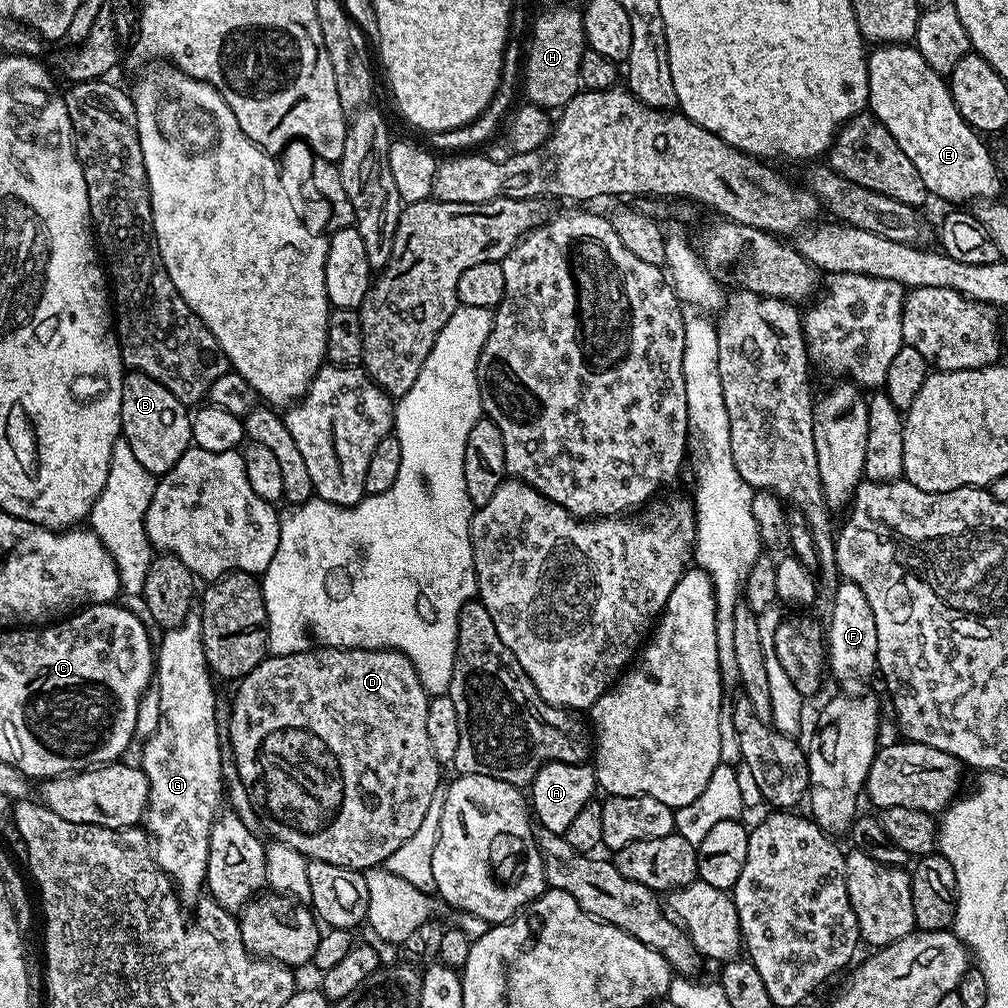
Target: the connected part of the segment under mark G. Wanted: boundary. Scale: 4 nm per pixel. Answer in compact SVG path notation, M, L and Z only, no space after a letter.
M193 614L187 616L177 628L167 629L163 633L164 636L159 637L158 653L156 657L156 667L154 669L154 685L158 688L161 694L161 718L160 725L152 736L147 737L143 741L142 749L144 753L143 770L148 779L150 786L150 794L148 795L148 811L146 813L146 832L150 837L151 843L154 845L154 859L156 865L169 876L176 885L176 891L181 901L196 902L201 899L202 889L205 887L208 879L208 855L210 854L210 830L212 823L215 822L220 808L220 795L224 792L224 772L220 769L220 736L222 740L222 728L216 725L216 692L212 689L212 680L214 681L213 673L206 662L206 654L202 646L202 626L200 625L199 615Z

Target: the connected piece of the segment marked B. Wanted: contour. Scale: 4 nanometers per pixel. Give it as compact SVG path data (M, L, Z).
M129 371L122 382L122 410L120 411L122 439L130 442L134 458L150 474L157 478L164 476L186 454L192 443L192 417L189 405L182 403L162 382L141 372Z

